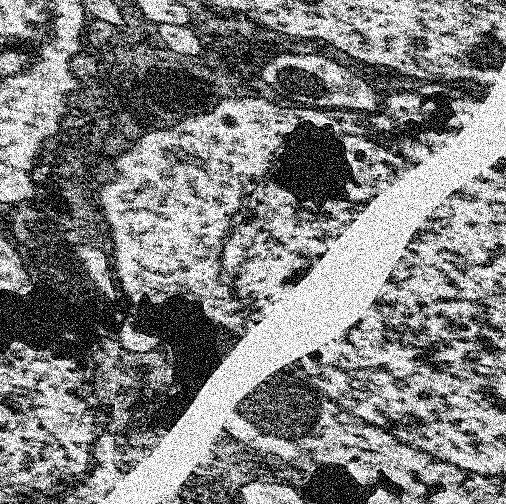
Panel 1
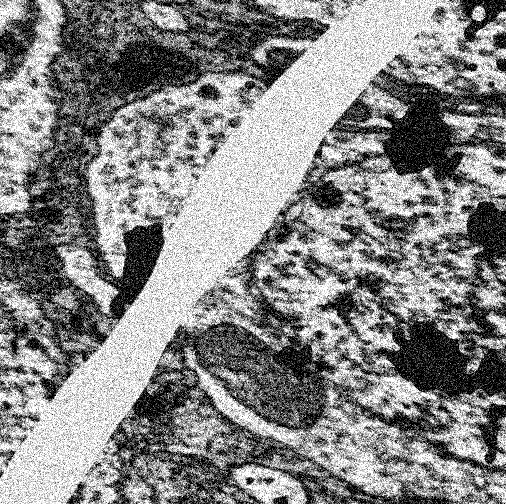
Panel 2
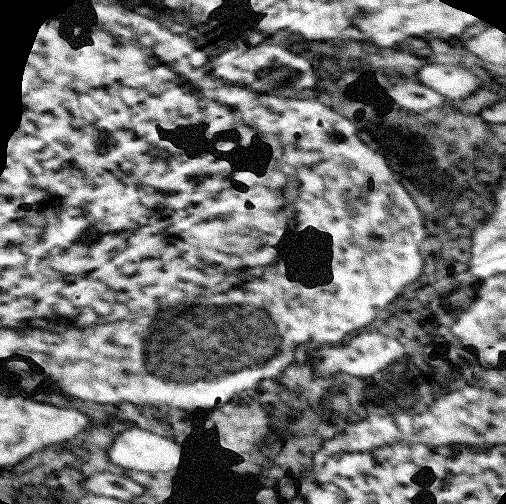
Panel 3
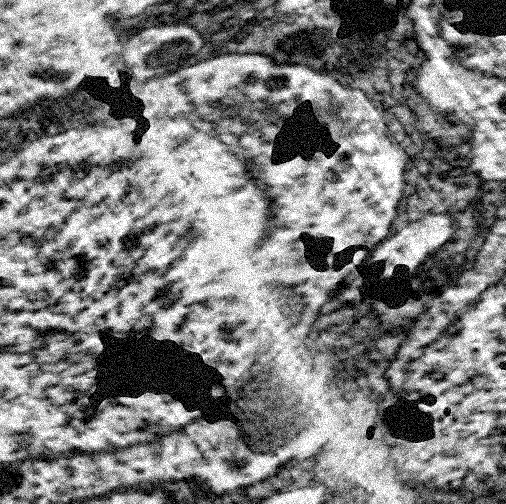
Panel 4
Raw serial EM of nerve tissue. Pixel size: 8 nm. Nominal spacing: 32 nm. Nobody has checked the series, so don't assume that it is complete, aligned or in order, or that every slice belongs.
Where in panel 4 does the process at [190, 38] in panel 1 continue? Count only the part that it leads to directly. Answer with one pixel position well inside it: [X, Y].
[293, 0]

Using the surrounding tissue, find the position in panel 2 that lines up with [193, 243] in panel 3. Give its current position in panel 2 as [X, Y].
[323, 302]

